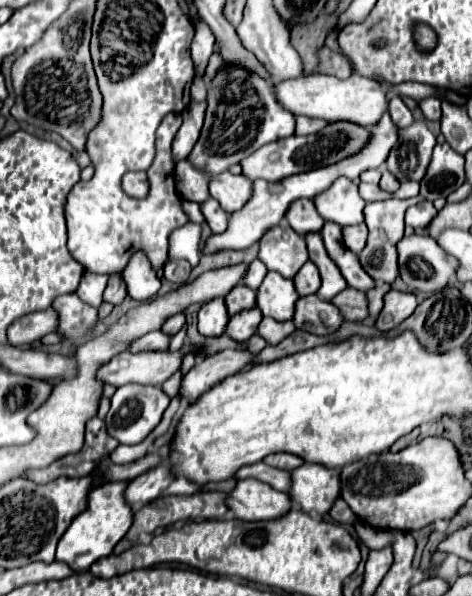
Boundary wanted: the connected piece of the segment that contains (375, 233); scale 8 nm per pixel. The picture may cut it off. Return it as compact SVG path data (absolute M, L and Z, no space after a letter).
M420 196L416 198L408 198L408 200L400 200L400 198L388 198L388 200L380 200L380 202L368 202L364 208L364 216L366 216L366 226L368 226L368 242L364 246L364 250L360 252L360 264L362 268L368 272L368 276L372 280L382 280L386 284L392 284L394 278L398 276L398 258L396 258L396 244L402 240L404 236L404 212L422 202Z

